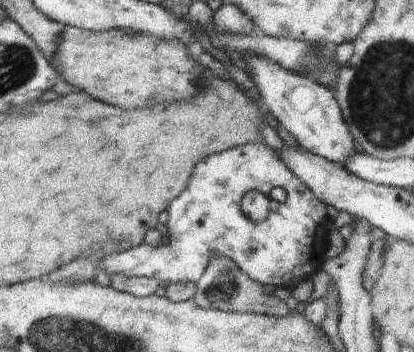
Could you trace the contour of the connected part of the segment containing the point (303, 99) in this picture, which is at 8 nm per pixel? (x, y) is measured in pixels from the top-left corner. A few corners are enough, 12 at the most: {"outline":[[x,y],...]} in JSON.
{"outline":[[242,55],[271,112],[299,146],[336,164],[354,139],[334,89]]}

